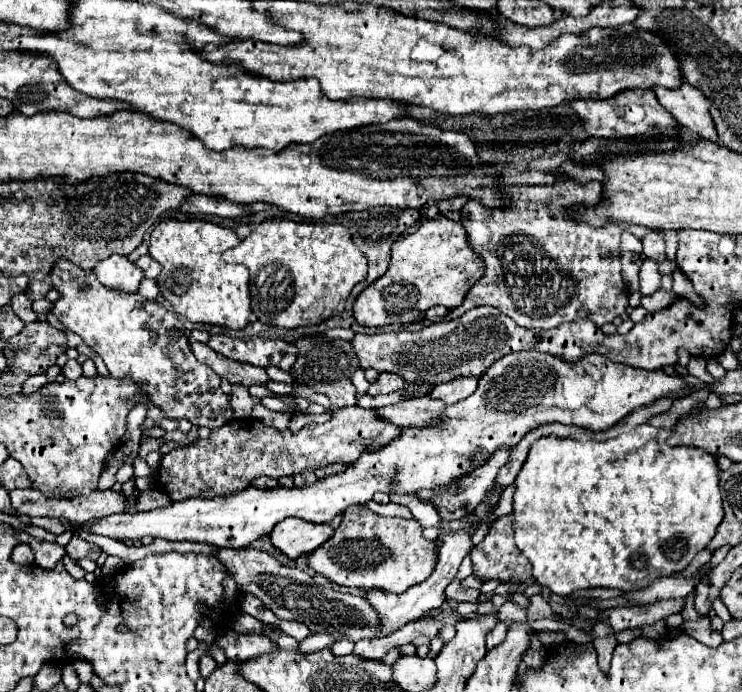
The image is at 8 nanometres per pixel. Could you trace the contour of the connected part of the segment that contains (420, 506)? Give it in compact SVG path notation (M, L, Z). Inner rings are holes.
M390 493L390 499L394 503L404 503L414 513L414 517L420 521L422 527L434 527L440 523L436 509L432 509L432 505L428 503L422 503L418 497L398 497L396 493Z

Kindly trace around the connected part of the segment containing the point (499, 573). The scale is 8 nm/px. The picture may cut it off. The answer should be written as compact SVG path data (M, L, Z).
M514 515L500 517L480 543L472 549L474 575L498 581L516 581L514 569L530 569L530 561L522 557L514 543Z

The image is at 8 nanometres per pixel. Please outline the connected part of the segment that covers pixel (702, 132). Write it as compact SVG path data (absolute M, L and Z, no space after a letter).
M682 83L678 89L654 89L660 105L668 109L678 123L698 133L702 139L718 143L718 133L714 127L714 121L710 117L710 103L706 95L698 89L694 89L690 83Z

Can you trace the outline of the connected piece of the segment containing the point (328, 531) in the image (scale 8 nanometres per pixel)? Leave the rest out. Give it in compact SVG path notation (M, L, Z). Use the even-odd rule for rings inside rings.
M290 517L286 521L280 521L272 529L270 541L280 553L296 561L300 555L308 555L314 549L318 549L332 535L334 531L330 525L314 525L314 523L306 523L302 519Z

